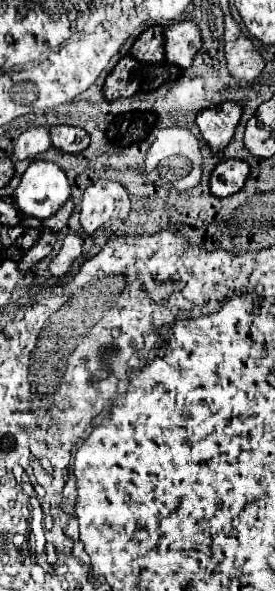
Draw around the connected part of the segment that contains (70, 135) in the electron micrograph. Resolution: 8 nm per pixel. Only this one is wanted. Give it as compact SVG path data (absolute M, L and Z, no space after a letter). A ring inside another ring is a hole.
M57 125L51 127L51 141L57 149L65 153L81 153L89 145L89 133L81 127Z

